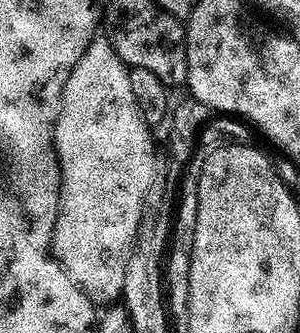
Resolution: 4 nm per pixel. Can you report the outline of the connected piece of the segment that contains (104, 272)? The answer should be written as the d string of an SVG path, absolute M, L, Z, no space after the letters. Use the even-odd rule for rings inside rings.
M97 36L82 52L82 60L74 64L70 72L70 80L66 80L62 100L60 101L60 115L56 121L56 136L54 139L54 149L56 151L56 161L60 168L60 203L56 209L56 223L52 233L52 257L59 262L66 276L70 276L73 284L85 294L97 307L104 308L109 304L115 303L122 295L122 280L126 280L126 260L132 251L132 245L136 243L136 232L140 217L142 216L142 200L146 188L156 177L158 170L156 160L152 156L152 134L153 131L144 122L144 114L138 108L134 100L134 92L130 92L129 67L125 66L123 60L114 52L112 45L108 43L107 37Z

